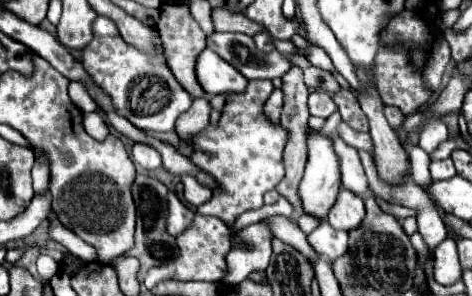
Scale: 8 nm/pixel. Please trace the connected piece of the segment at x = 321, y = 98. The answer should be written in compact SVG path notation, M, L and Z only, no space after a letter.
M315 91L309 95L309 111L311 115L315 117L321 117L321 119L327 119L331 117L335 111L337 111L337 105L333 103L331 95L325 93L325 91Z

